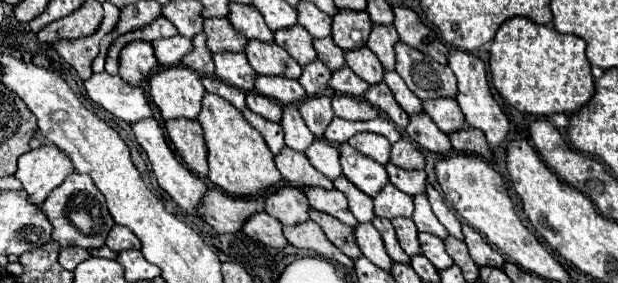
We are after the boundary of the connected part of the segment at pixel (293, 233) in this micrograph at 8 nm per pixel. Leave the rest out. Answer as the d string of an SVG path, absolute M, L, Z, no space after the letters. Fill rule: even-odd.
M305 221L305 223L299 223L299 225L285 225L283 227L283 235L285 239L297 247L297 249L305 249L305 251L313 251L317 253L319 257L323 259L331 259L331 261L337 261L345 267L353 267L353 261L347 259L327 237L325 233L321 231L321 227L313 221Z

